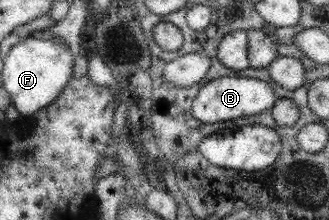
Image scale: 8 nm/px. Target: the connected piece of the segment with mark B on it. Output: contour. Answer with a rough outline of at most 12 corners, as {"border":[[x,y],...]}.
{"border":[[234,75],[204,85],[192,101],[200,123],[270,110],[264,81]]}

